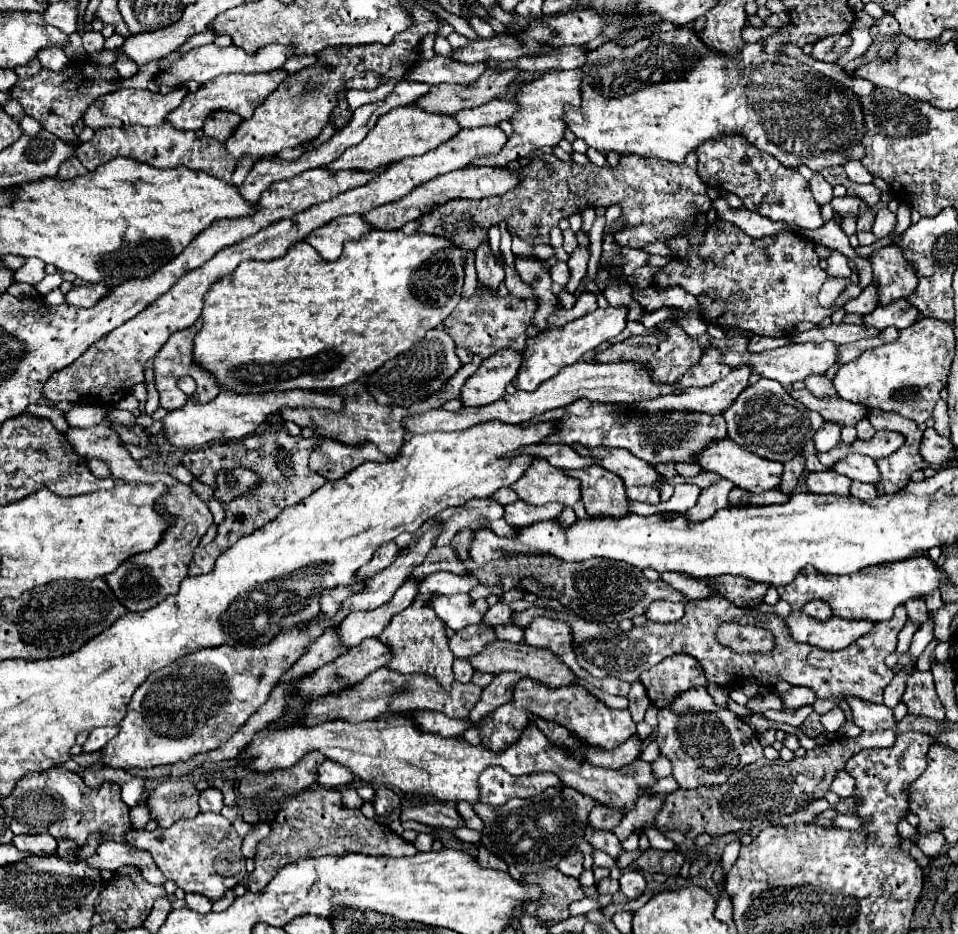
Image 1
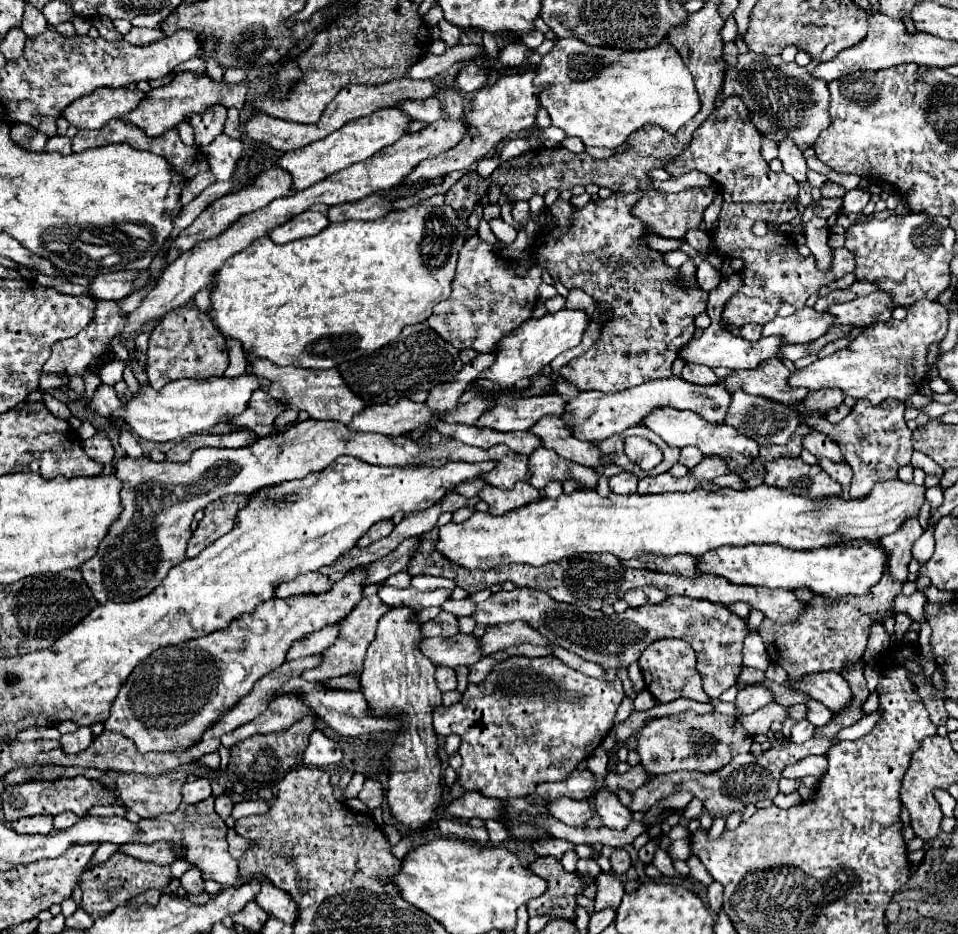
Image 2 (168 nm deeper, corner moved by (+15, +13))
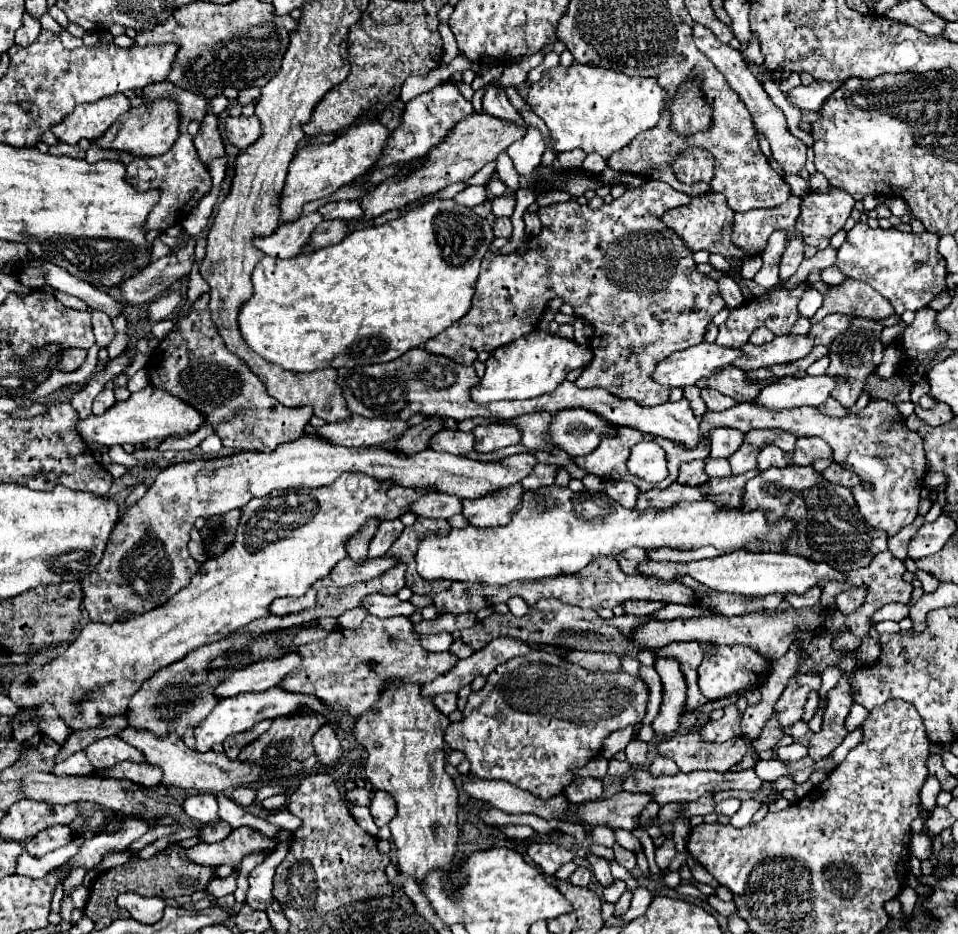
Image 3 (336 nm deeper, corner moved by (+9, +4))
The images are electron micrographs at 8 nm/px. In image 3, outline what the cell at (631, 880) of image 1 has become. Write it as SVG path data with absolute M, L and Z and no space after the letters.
M614 844L612 850L614 850L614 854L616 854L614 860L616 860L620 866L624 866L626 870L634 870L634 866L636 866L636 854L624 850L624 848L618 846L618 844Z

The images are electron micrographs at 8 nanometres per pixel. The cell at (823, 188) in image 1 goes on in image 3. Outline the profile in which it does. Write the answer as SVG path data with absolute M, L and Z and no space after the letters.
M694 24L694 28L692 28L692 38L694 38L698 50L700 50L702 54L706 54L706 56L714 62L714 66L726 76L726 80L730 82L730 86L732 86L732 88L738 92L738 96L744 100L746 108L750 110L750 114L752 114L752 118L754 118L756 128L766 134L766 138L768 138L768 142L770 142L770 148L772 148L772 156L774 156L776 162L782 166L782 170L784 170L784 172L798 174L798 170L800 170L800 168L804 166L804 162L806 162L806 146L804 146L798 138L794 138L794 136L788 132L788 128L786 128L786 118L784 118L782 110L772 104L772 100L768 98L768 94L764 92L764 88L760 86L760 82L758 82L758 80L752 76L752 72L748 70L748 66L746 66L746 62L742 60L740 52L734 50L732 46L722 44L722 42L712 34L712 30L708 30L708 28L702 26L702 24Z

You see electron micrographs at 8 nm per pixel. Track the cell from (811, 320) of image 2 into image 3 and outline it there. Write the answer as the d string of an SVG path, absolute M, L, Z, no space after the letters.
M786 334L786 336L776 336L770 344L764 344L764 346L754 346L748 342L740 346L740 350L742 350L742 356L732 366L748 372L748 370L758 370L758 368L774 366L774 364L788 364L794 360L800 360L806 354L810 354L812 342L810 342L810 336Z

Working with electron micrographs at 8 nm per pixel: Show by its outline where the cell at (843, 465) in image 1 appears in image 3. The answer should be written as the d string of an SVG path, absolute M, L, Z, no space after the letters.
M798 438L792 460L798 466L810 466L814 460L830 456L830 446L822 438Z

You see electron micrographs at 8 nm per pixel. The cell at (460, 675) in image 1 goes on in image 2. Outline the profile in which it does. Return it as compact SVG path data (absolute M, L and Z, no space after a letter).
M438 665L436 667L436 683L438 683L438 689L442 693L446 691L454 691L456 689L456 673L452 667L444 667L444 665Z

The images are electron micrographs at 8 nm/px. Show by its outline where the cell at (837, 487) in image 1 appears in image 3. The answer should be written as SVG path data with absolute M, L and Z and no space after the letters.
M790 464L786 468L768 468L746 482L740 510L766 510L768 524L782 518L794 520L794 530L784 542L750 542L742 550L748 552L788 552L814 562L826 562L840 572L868 566L878 552L888 550L888 534L872 528L858 510L852 492L844 486L828 484L812 466Z

